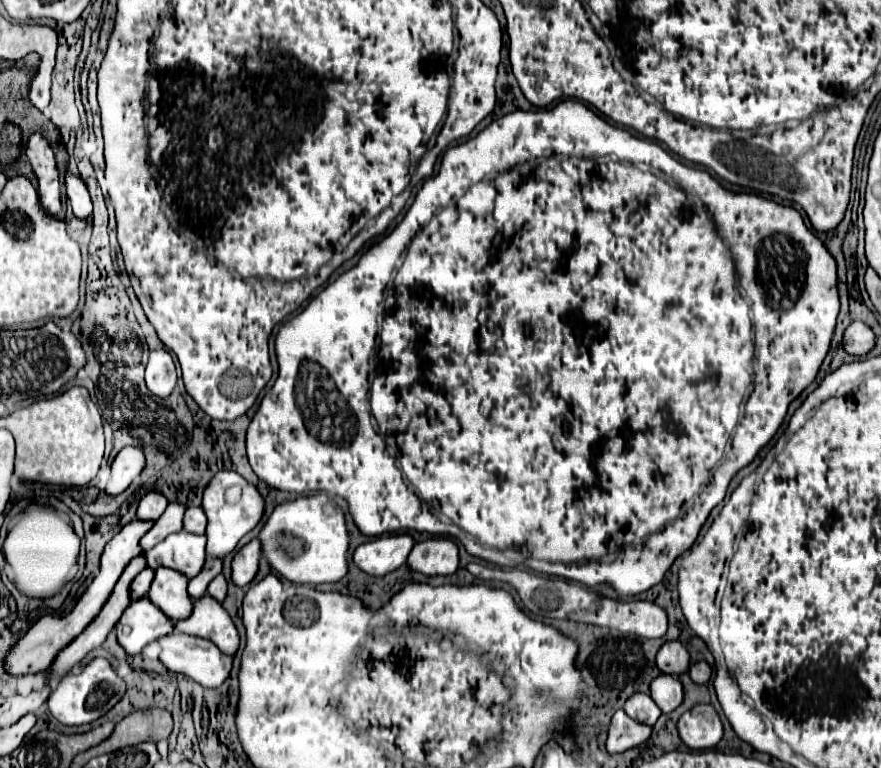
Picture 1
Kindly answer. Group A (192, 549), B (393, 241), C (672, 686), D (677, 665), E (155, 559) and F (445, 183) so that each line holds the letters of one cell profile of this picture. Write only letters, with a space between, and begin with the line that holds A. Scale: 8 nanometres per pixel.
A E
B F
C
D

